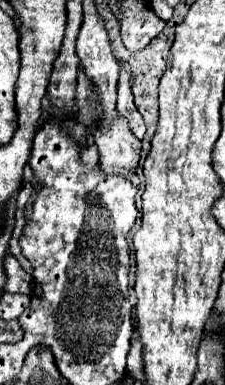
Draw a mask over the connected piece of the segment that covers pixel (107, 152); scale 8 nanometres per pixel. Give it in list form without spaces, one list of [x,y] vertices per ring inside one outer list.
[[[117,121],[105,131],[95,131],[95,145],[99,149],[99,165],[105,173],[117,173],[129,179],[135,173],[141,157],[141,141],[133,137],[127,123]]]

